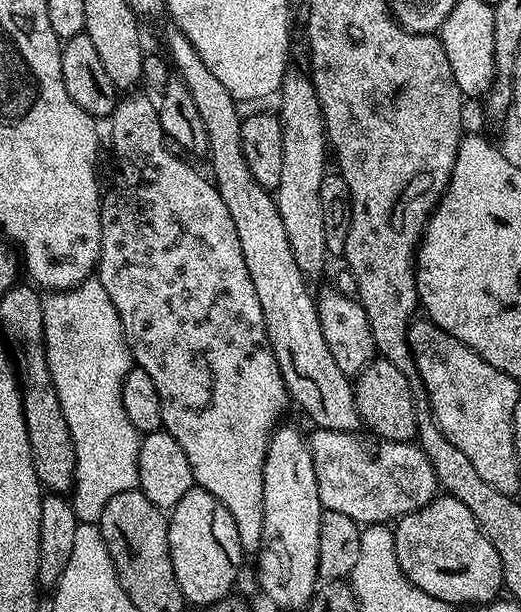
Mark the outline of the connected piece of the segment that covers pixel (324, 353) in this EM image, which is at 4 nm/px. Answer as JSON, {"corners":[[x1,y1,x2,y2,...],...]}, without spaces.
{"corners":[[170,28,165,34,165,46,169,49,176,75,184,82,195,100,195,108,199,108,199,116,207,128,209,148,208,157,213,157,212,181,215,183,223,204,227,204,227,212,231,212,231,221,235,224,235,232,239,232,239,248,243,248,243,260,247,264,247,272,251,272,251,284,255,284,255,296,259,296,259,308,263,308,265,321,265,337,269,340,269,347,273,349,275,360,279,364,279,372,289,389,290,399,301,405,301,410,314,423,314,427,322,430,356,431,362,425,360,414,357,413,357,401,353,395,354,383,350,375,339,369,335,359,331,357,331,348,327,348,327,340,323,340,323,328,319,324,315,294,309,291,307,277,295,262,295,255,291,250,291,241,287,238,287,231,283,226,283,219,279,214,276,197,264,186,257,183,257,178,251,172,249,161,243,156,241,143,242,115,237,114,238,103,223,88,219,81,203,64,199,52,191,44,191,40,182,30]]}

